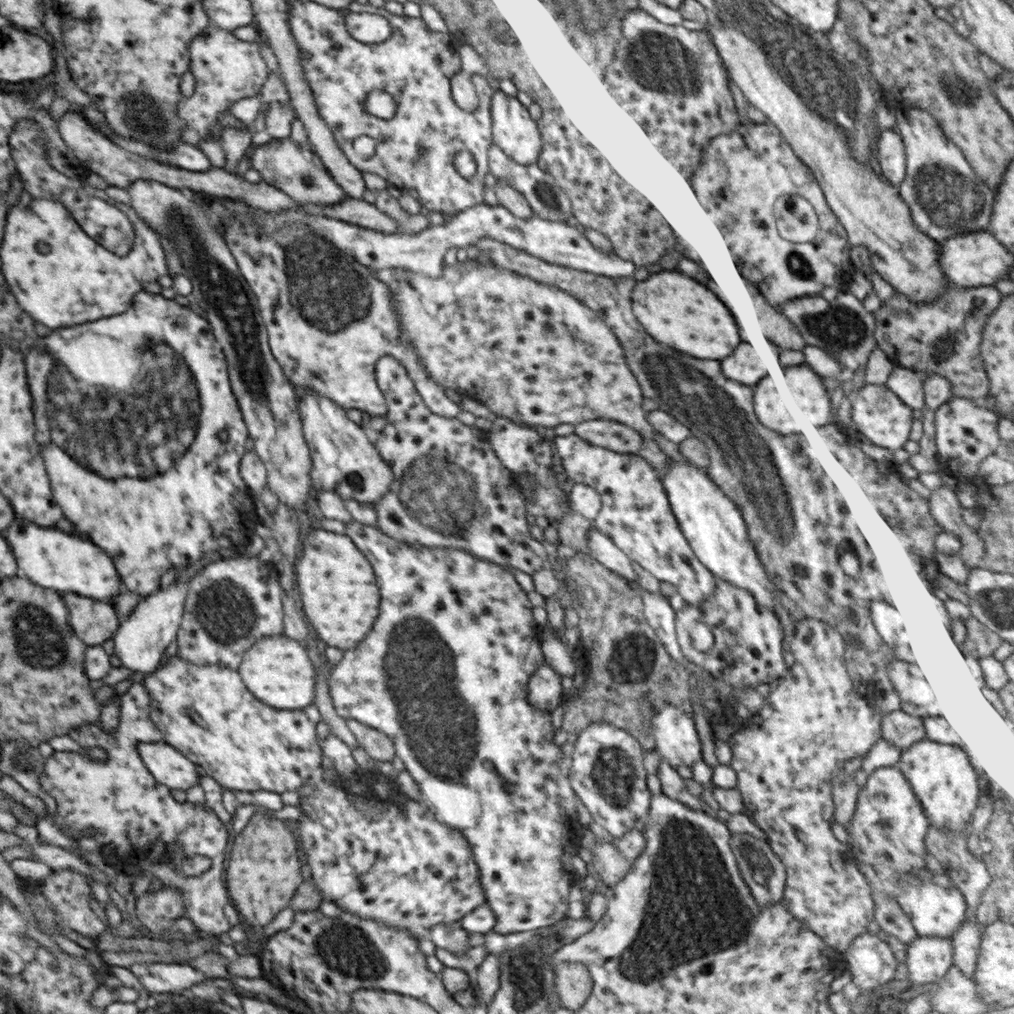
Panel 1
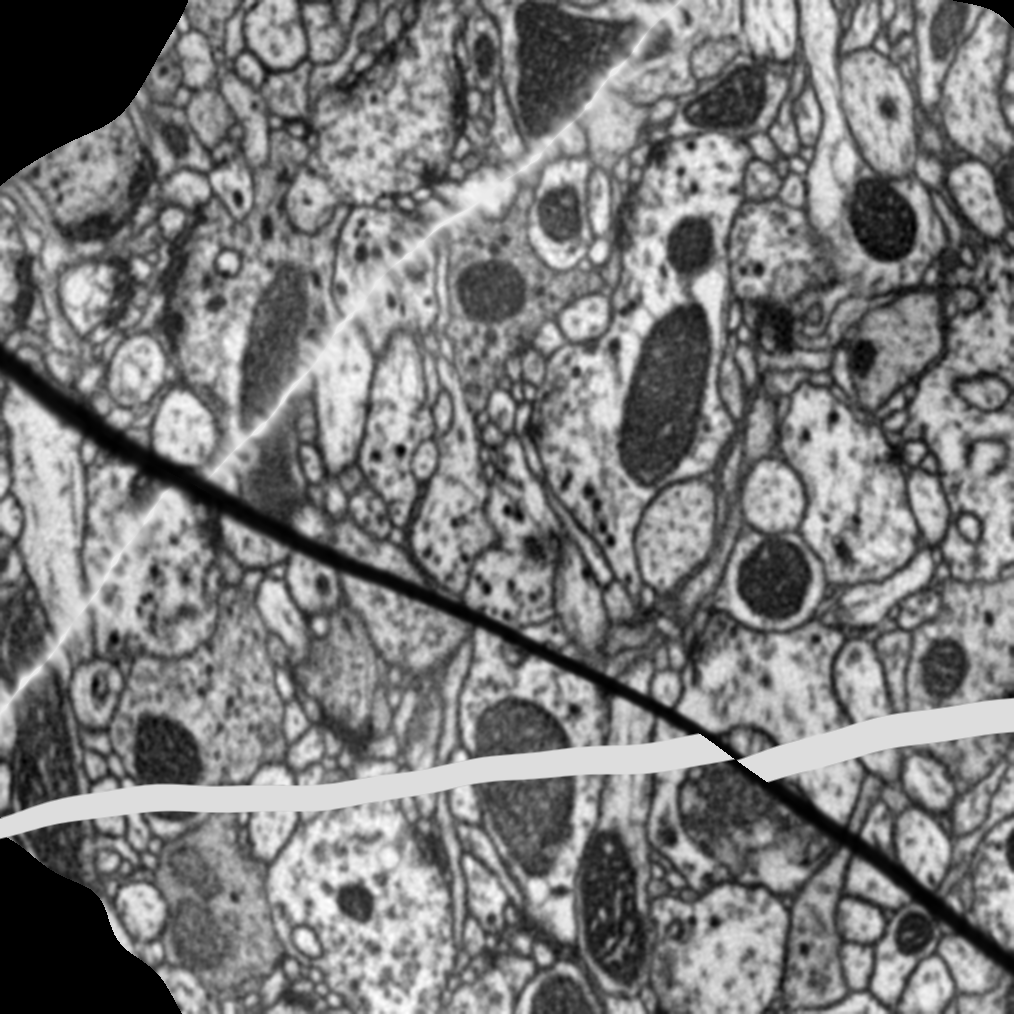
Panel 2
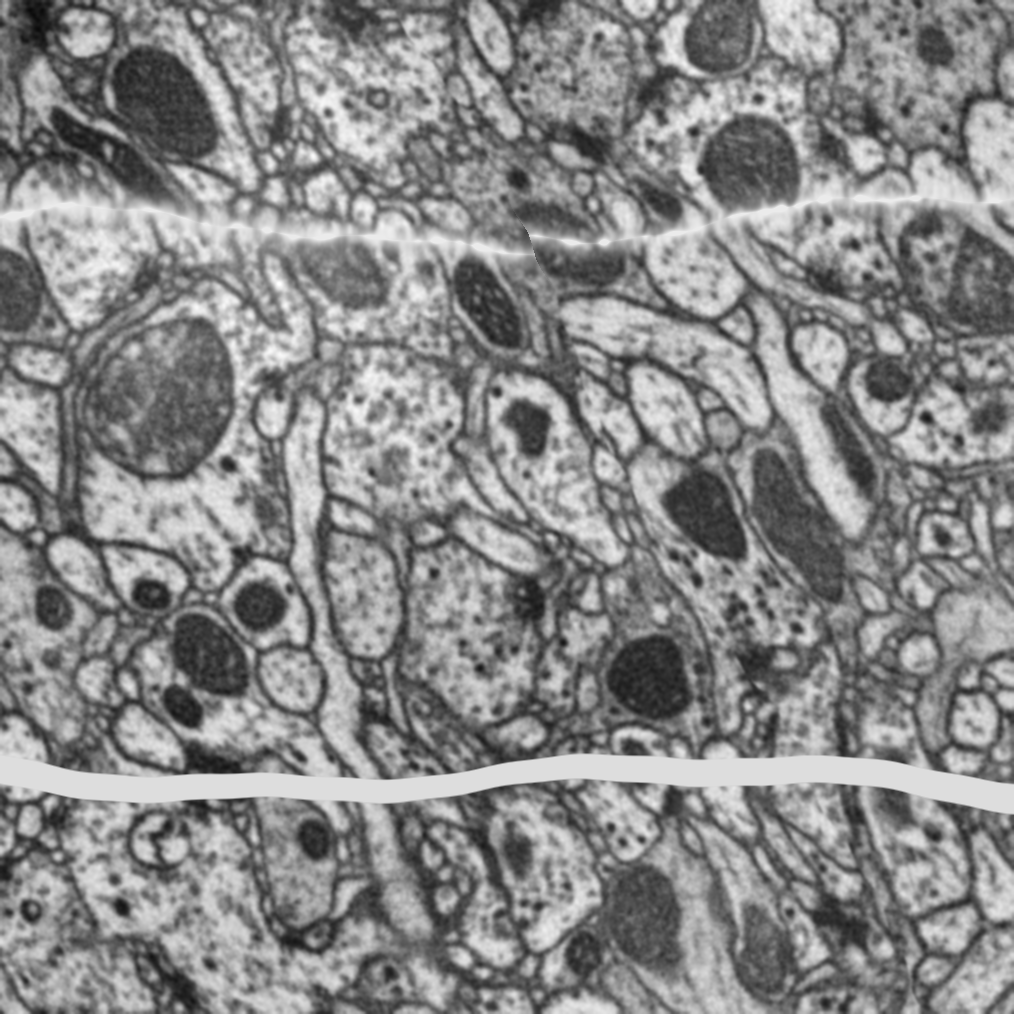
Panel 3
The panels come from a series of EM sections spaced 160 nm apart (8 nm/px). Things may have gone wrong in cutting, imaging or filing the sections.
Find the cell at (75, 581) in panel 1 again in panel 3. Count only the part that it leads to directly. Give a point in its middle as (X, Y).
(149, 582)

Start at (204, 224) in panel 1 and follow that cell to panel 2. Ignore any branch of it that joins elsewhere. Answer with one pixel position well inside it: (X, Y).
(616, 937)

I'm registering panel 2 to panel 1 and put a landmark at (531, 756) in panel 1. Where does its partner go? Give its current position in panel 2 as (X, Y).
(621, 281)

